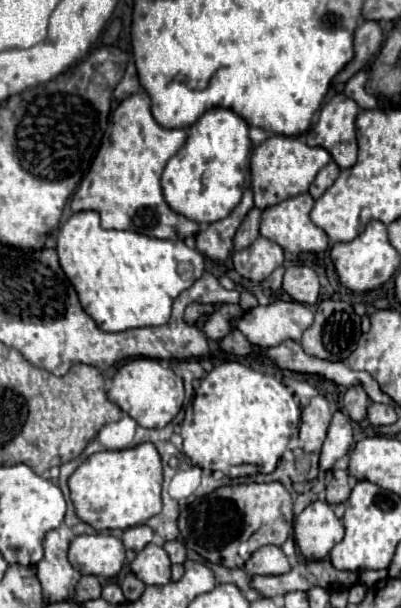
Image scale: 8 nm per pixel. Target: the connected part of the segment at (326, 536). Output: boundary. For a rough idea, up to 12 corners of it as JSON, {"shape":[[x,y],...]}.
{"shape":[[327,501],[295,517],[303,557],[325,559],[343,541]]}

